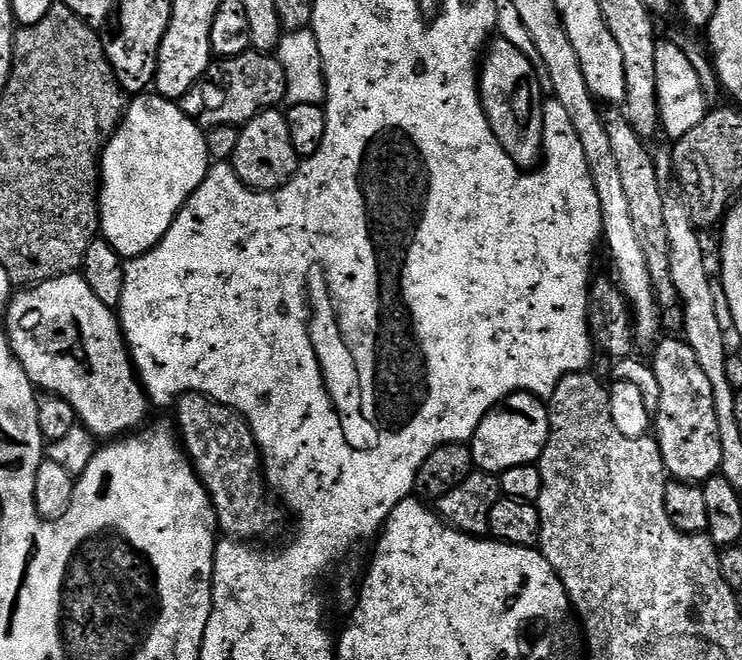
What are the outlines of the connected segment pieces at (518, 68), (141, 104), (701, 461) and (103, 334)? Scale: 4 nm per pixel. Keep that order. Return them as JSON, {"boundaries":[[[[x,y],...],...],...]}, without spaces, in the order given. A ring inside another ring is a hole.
{"boundaries":[[[[499,38],[487,45],[478,68],[480,105],[506,154],[522,170],[532,170],[541,163],[544,150],[544,113],[546,96],[540,93],[542,82],[530,66],[530,58],[510,42]]],[[[140,94],[136,100],[127,105],[124,119],[116,128],[116,132],[104,145],[103,153],[98,161],[98,203],[100,206],[99,235],[119,256],[130,261],[136,256],[146,254],[170,230],[174,218],[188,201],[188,196],[198,190],[202,178],[206,178],[210,167],[208,155],[208,138],[205,129],[195,124],[180,109],[175,100],[167,100],[159,94]]],[[[664,339],[655,345],[656,353],[650,357],[661,391],[660,408],[654,414],[654,439],[664,459],[665,473],[672,480],[703,482],[719,473],[722,462],[718,414],[714,414],[714,390],[702,366],[698,366],[698,354],[690,350],[687,340]]],[[[79,274],[59,276],[53,280],[44,280],[41,284],[33,284],[25,287],[23,290],[17,291],[12,299],[8,301],[6,319],[8,319],[8,325],[6,325],[8,345],[12,347],[12,353],[16,355],[16,361],[26,370],[30,382],[41,393],[60,396],[68,402],[76,411],[77,421],[83,427],[87,428],[93,437],[100,438],[100,436],[108,436],[104,438],[120,438],[125,434],[135,433],[149,419],[147,416],[148,408],[150,409],[150,401],[144,395],[144,389],[140,387],[140,381],[132,363],[132,358],[128,355],[128,345],[124,342],[124,334],[120,327],[117,313],[113,309],[107,308],[102,302],[98,302],[98,298],[94,298],[94,290],[90,290],[90,286],[86,286],[83,276]]]]}

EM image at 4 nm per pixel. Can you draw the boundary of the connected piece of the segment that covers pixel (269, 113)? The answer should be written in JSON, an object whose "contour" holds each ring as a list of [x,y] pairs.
{"contour":[[[268,108],[250,118],[250,122],[240,128],[238,146],[234,146],[230,163],[236,171],[236,177],[247,188],[254,188],[258,192],[275,192],[282,187],[298,167],[298,157],[290,142],[290,126],[286,126],[284,112]]]}

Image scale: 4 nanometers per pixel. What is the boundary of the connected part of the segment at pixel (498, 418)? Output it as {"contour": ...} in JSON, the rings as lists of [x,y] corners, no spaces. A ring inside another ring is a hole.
{"contour":[[[515,392],[495,404],[482,418],[470,441],[472,463],[481,472],[502,473],[514,466],[536,464],[550,434],[548,405],[531,392]]]}

